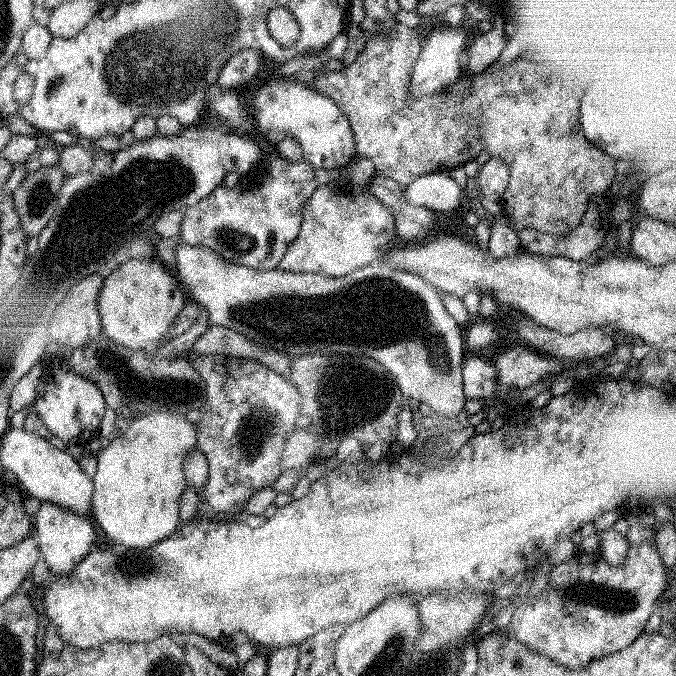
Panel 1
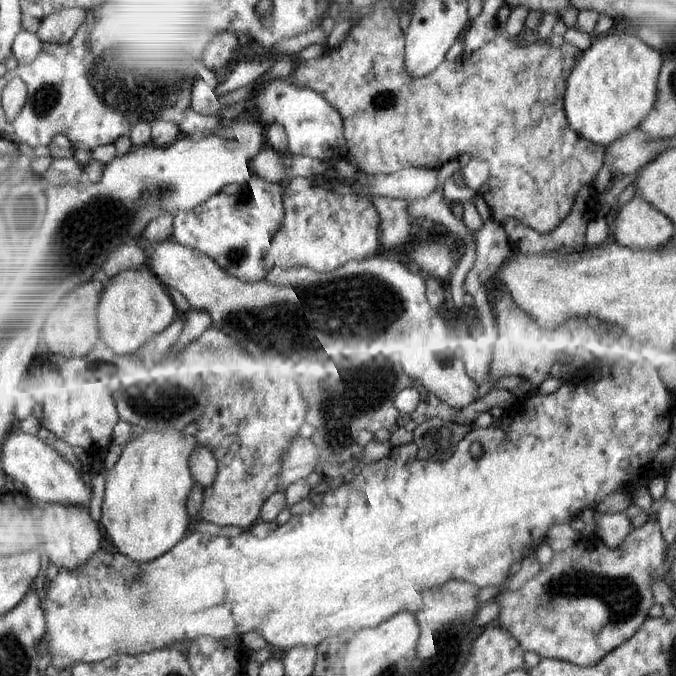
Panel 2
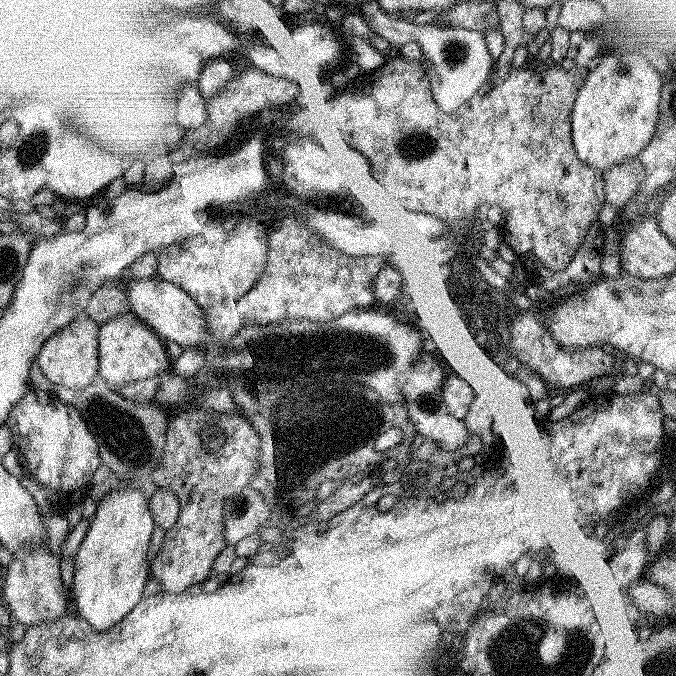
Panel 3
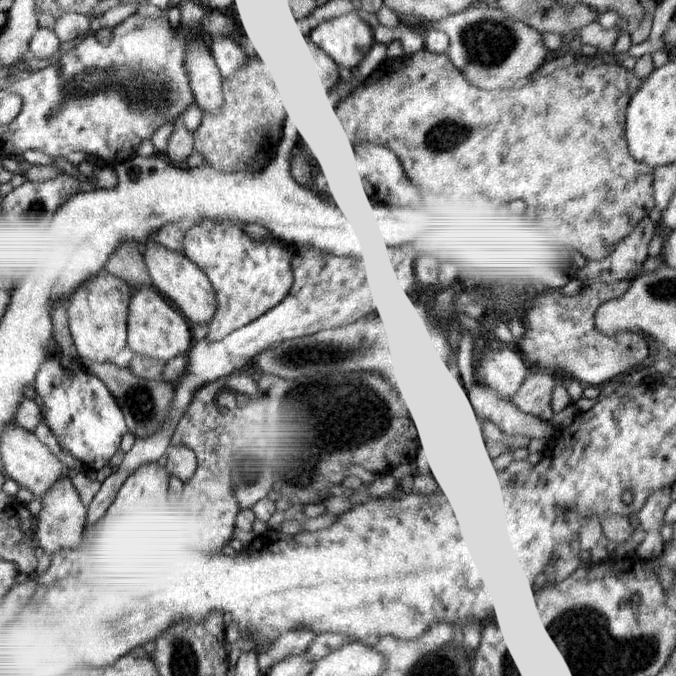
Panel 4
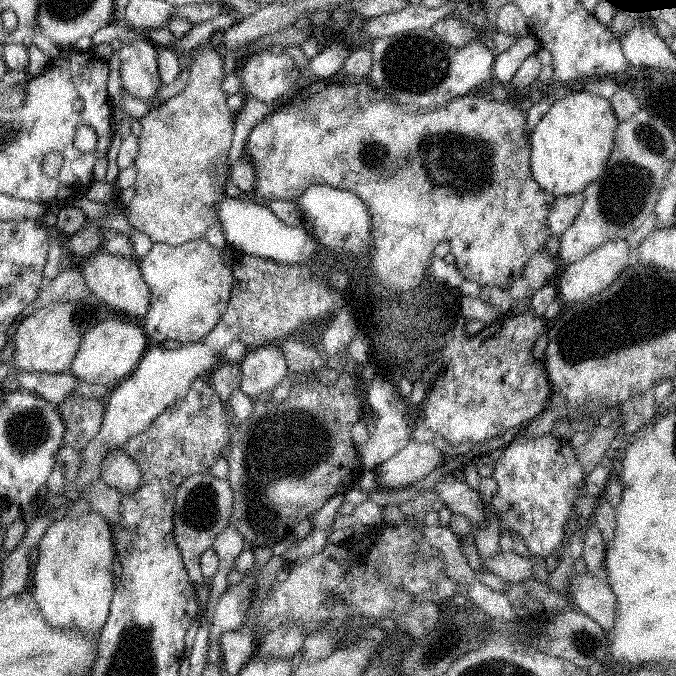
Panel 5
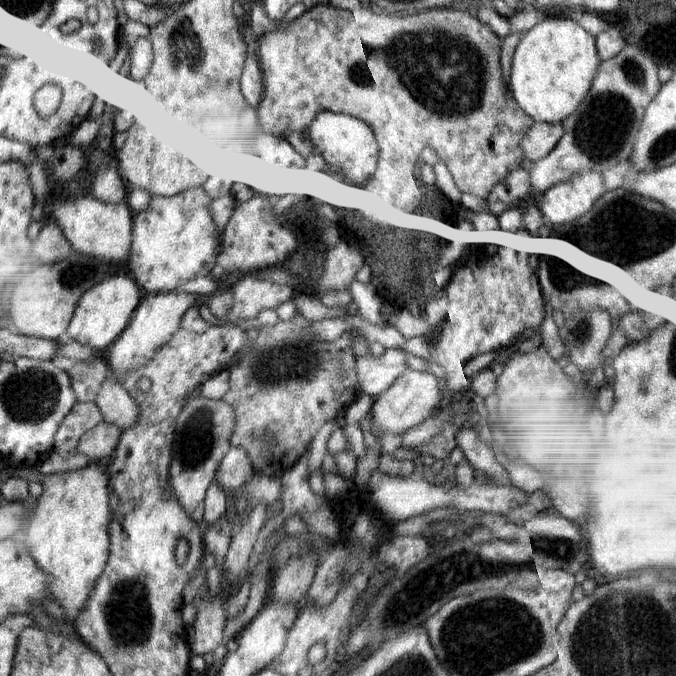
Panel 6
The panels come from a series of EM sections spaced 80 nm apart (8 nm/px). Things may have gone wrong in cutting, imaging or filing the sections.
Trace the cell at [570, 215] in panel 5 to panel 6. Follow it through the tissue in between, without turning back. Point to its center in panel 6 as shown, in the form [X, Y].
[543, 137]

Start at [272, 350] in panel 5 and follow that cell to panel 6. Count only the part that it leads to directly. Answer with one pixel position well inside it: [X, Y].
[135, 626]

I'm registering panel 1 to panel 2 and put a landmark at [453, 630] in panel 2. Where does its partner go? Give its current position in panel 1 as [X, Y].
[448, 639]

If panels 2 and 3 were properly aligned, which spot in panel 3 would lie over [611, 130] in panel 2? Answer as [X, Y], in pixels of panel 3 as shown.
[620, 159]

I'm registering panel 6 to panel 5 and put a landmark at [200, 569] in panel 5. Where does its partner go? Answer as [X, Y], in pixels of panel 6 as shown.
[204, 510]

